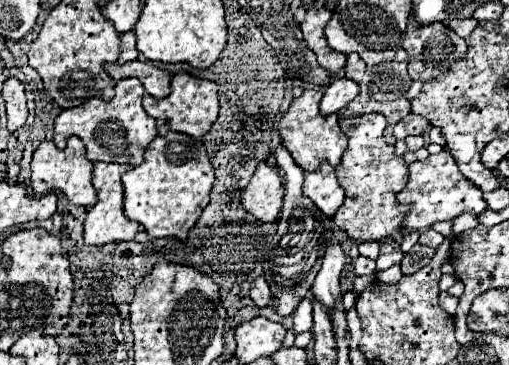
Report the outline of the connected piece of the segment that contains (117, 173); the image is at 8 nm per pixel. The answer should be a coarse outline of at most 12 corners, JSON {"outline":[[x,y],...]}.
{"outline":[[95,164],[99,202],[85,218],[85,244],[129,242],[139,224],[123,216],[127,164]]}

